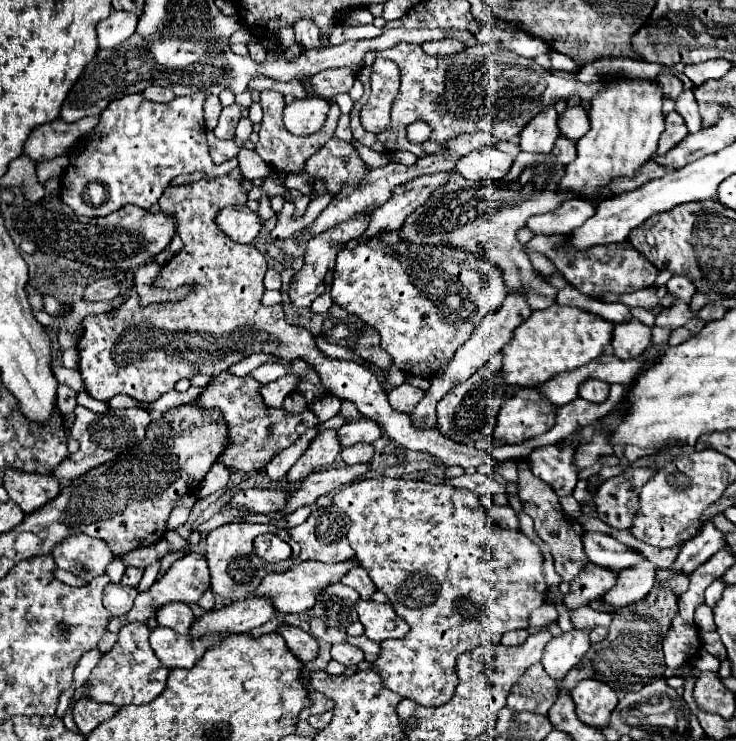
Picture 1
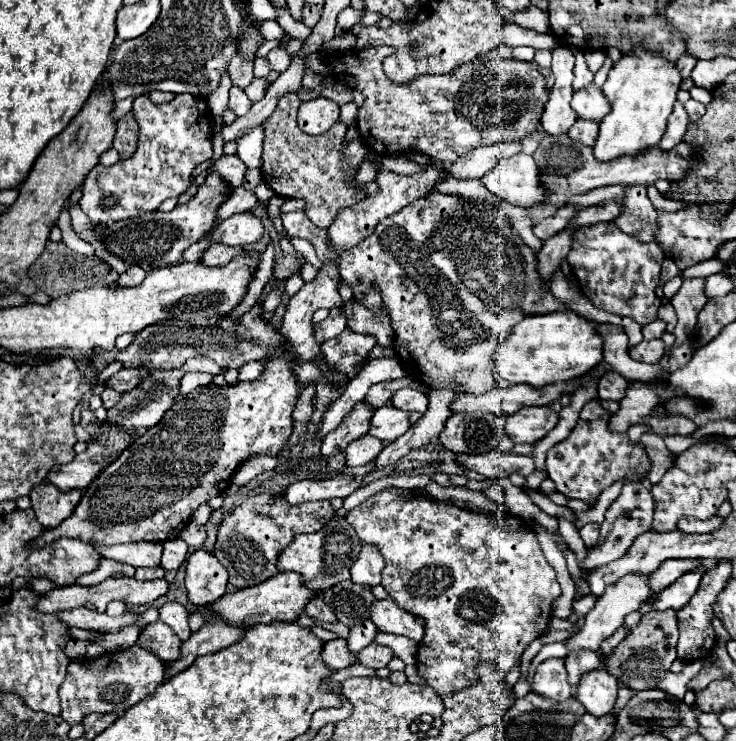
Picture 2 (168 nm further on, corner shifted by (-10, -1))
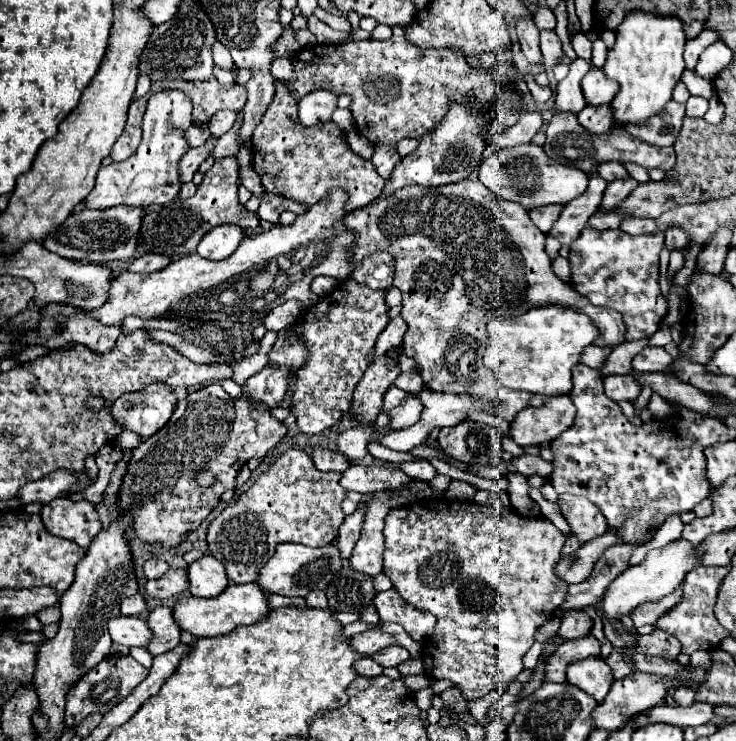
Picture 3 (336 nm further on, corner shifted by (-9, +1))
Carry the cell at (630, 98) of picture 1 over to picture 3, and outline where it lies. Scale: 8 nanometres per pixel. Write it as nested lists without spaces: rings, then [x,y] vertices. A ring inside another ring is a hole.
[[[631,12],[617,28],[617,42],[607,54],[607,64],[603,66],[603,72],[609,80],[619,84],[619,92],[615,94],[611,108],[613,108],[613,122],[617,128],[625,124],[645,124],[651,116],[661,114],[665,104],[671,100],[673,88],[679,82],[685,62],[683,62],[683,46],[685,46],[685,34],[681,20],[675,16],[655,16],[647,12]]]

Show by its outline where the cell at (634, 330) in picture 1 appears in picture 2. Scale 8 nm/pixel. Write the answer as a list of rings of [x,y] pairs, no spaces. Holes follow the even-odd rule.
[[[644,340],[630,350],[630,356],[634,360],[646,362],[646,364],[658,364],[660,358],[664,358],[664,354],[666,354],[666,348],[662,340],[648,340],[648,342]]]

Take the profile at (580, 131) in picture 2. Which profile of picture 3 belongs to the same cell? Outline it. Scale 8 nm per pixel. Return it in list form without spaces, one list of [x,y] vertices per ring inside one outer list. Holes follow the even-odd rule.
[[[585,106],[577,114],[577,120],[591,134],[607,134],[611,130],[611,118],[607,118],[607,110],[611,108],[609,106]]]

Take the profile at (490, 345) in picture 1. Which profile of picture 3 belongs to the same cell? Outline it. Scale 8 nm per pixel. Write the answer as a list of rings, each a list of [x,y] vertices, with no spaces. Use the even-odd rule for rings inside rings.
[[[601,176],[591,178],[583,196],[571,200],[565,206],[563,214],[559,216],[559,222],[555,222],[549,236],[559,240],[563,246],[569,246],[571,242],[575,242],[575,238],[579,238],[581,230],[587,226],[587,220],[591,218],[591,214],[597,212],[605,186],[607,182]]]

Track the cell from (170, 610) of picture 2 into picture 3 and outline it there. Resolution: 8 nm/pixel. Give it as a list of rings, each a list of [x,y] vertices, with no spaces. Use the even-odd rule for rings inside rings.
[[[157,606],[149,612],[147,618],[155,638],[151,640],[151,646],[147,646],[147,650],[155,656],[155,654],[163,654],[167,650],[173,650],[179,644],[181,638],[181,628],[173,618],[173,612],[169,606]]]

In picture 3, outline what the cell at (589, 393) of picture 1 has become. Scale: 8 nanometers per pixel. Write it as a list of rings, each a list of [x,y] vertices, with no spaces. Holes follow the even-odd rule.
[[[605,376],[603,386],[605,386],[605,394],[615,402],[619,400],[633,402],[641,390],[641,386],[631,376]]]

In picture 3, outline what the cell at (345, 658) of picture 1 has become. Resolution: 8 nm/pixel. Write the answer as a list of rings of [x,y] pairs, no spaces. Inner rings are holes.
[[[387,646],[387,650],[379,650],[379,654],[371,656],[377,664],[381,664],[383,668],[387,666],[397,666],[401,662],[405,662],[409,658],[409,652],[401,646]]]

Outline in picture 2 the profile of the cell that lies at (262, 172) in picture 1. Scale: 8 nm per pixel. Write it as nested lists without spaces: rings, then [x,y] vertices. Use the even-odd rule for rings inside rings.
[[[237,154],[222,156],[215,161],[214,169],[231,185],[241,186],[246,174],[246,165],[238,158]]]

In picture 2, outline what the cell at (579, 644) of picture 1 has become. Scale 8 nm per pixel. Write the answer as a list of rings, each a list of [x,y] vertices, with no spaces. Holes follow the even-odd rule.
[[[624,576],[624,580],[618,580],[616,584],[612,584],[612,588],[606,588],[604,596],[598,596],[594,608],[586,614],[584,618],[584,626],[578,634],[574,634],[570,640],[568,640],[568,648],[570,650],[582,650],[582,648],[588,648],[592,652],[598,652],[600,650],[600,644],[610,638],[622,624],[624,624],[624,618],[626,614],[630,612],[636,612],[648,598],[652,596],[652,590],[650,590],[650,580],[648,576]]]

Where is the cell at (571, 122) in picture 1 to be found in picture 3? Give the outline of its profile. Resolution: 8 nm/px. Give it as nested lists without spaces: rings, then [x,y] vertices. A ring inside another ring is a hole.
[[[589,70],[589,74],[583,78],[583,96],[589,106],[609,104],[615,96],[615,90],[615,82],[607,82],[601,70]]]

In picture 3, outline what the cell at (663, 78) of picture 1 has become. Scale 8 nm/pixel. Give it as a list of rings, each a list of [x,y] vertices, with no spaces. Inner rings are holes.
[[[703,30],[697,38],[689,40],[687,46],[685,46],[685,66],[687,68],[693,68],[697,64],[697,58],[699,54],[711,44],[711,42],[717,42],[719,38],[715,38],[715,30]]]

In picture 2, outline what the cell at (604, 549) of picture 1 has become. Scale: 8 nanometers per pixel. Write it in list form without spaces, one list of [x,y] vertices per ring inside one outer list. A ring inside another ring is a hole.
[[[586,524],[586,526],[580,530],[580,536],[582,536],[584,544],[586,544],[588,548],[592,548],[592,546],[596,546],[598,540],[600,540],[600,526],[598,526],[598,524]]]

